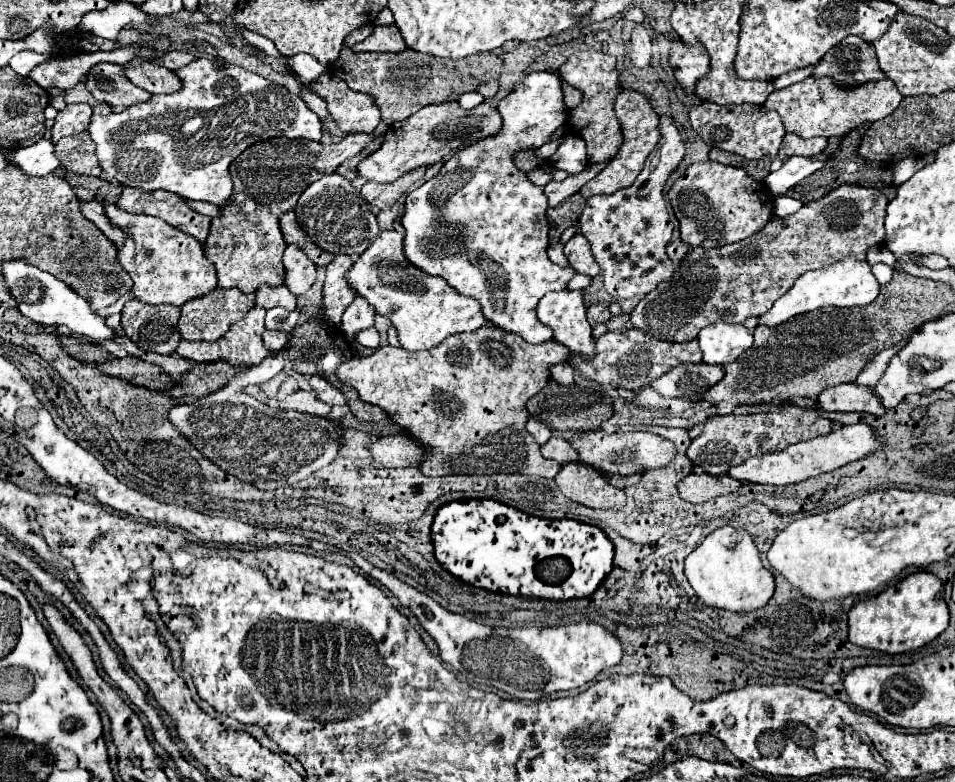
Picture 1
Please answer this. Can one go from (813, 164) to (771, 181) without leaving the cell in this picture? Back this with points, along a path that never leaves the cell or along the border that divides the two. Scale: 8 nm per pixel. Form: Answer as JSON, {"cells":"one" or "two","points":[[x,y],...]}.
{"cells":"one","points":[[789,179]]}

